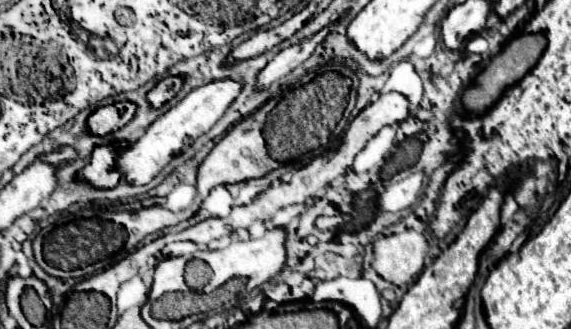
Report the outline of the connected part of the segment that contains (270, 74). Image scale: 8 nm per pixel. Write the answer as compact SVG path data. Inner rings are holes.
M338 21L330 23L328 27L320 29L320 31L314 33L312 37L300 41L298 45L292 45L292 47L286 47L286 49L278 51L276 57L274 57L274 59L262 69L262 73L258 75L258 87L260 87L260 89L262 89L262 87L270 87L272 81L276 81L276 79L288 75L294 67L298 67L300 63L304 63L304 61L310 57L310 53L314 51L314 47L316 47L318 43L322 43L324 37L326 37L336 25L338 25Z

